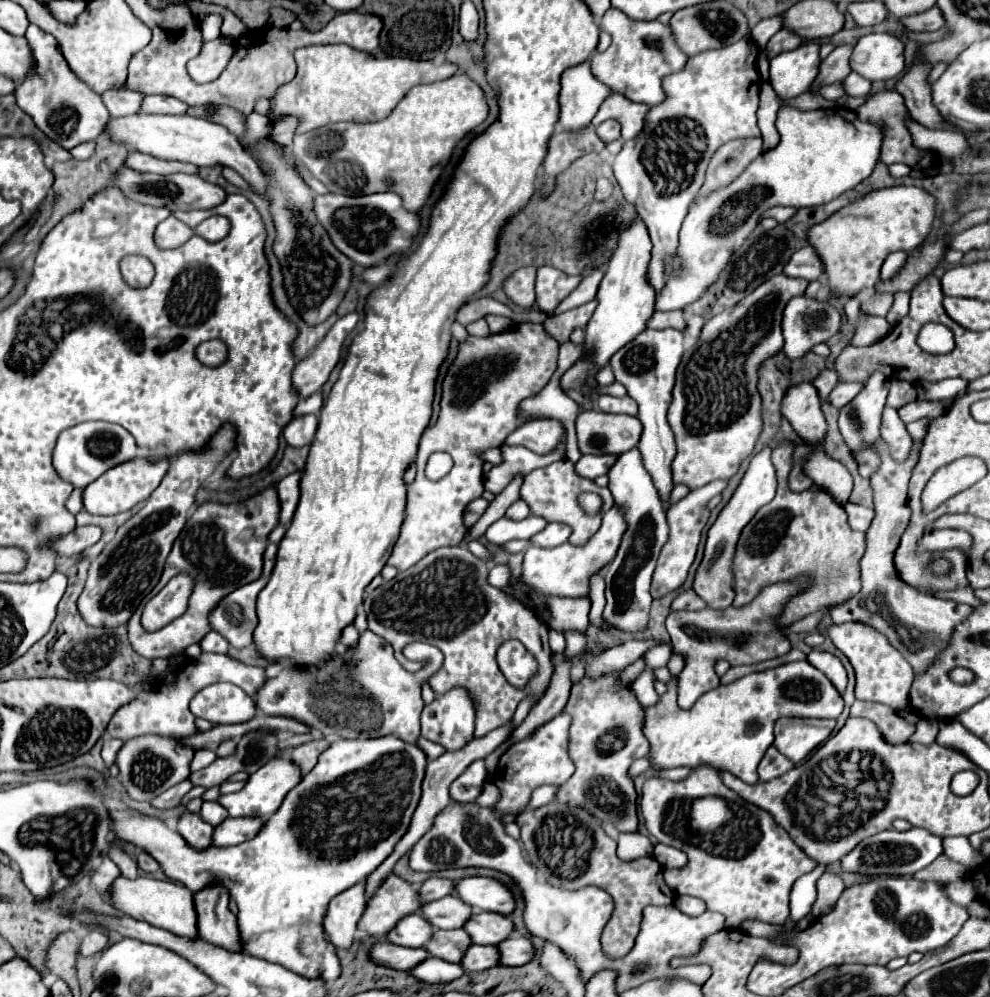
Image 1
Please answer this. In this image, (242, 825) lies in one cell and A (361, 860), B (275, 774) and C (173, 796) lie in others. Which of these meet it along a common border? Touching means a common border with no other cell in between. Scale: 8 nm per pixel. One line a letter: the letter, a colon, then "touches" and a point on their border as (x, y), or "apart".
A: touches (240, 842)
B: touches (248, 816)
C: apart

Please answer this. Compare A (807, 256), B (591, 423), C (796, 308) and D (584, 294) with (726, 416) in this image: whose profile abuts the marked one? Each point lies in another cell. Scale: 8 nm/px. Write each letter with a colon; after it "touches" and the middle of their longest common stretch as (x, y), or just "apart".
A: touches (796, 277)
B: apart
C: touches (782, 318)
D: apart

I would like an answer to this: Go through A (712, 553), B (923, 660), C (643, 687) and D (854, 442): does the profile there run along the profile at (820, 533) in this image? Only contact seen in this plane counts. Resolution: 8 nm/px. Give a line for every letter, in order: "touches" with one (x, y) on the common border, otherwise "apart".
A: touches (748, 522)
B: touches (860, 568)
C: apart
D: apart

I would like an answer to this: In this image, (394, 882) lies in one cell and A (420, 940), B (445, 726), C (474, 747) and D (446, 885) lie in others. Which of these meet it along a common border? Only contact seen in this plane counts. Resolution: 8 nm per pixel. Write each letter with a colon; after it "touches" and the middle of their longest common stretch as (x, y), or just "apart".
A: touches (400, 920)
B: apart
C: touches (378, 887)
D: touches (419, 895)

